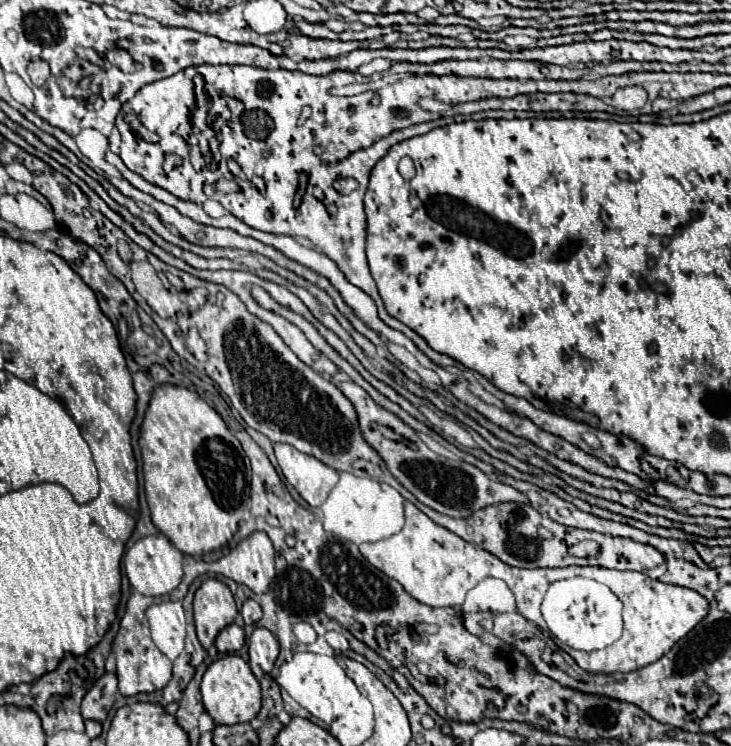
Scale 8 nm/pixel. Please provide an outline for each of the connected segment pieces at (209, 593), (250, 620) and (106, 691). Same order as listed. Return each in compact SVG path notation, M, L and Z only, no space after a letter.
M205 579L193 599L195 627L201 645L213 645L217 633L231 625L237 617L237 605L229 587L219 579Z
M245 599L243 607L241 607L241 615L247 625L255 625L261 619L261 605L253 599Z
M103 673L83 697L81 703L83 719L93 719L103 723L115 703L115 695L117 695L117 675Z

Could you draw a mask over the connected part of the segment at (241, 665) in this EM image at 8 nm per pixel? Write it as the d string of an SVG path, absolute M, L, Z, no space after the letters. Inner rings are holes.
M225 655L221 659L215 659L207 667L201 681L201 695L203 695L203 705L207 713L219 725L235 725L235 723L251 721L253 717L257 717L261 709L259 681L251 673L247 661L241 659L239 655Z

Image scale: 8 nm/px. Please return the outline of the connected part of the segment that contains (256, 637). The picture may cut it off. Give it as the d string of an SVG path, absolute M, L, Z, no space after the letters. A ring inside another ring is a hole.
M255 627L249 637L249 663L253 669L269 673L279 655L279 643L275 635L265 627Z

